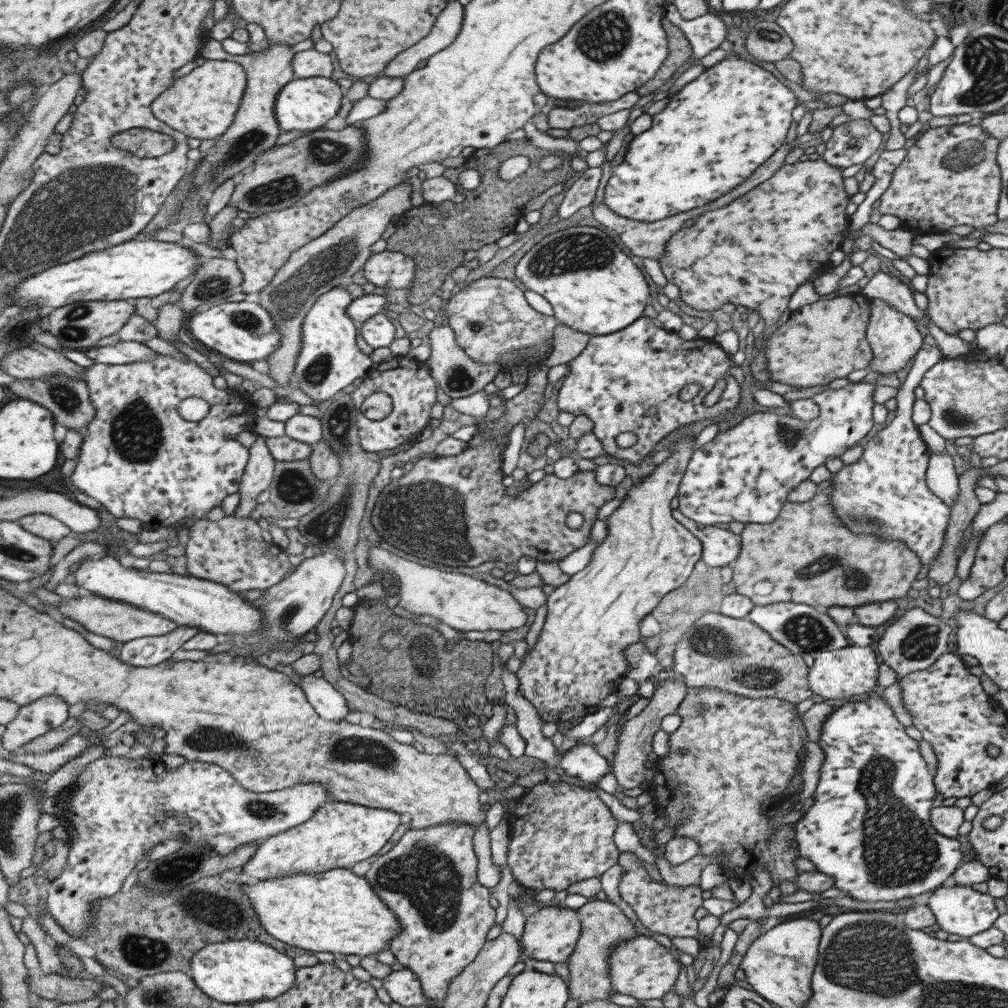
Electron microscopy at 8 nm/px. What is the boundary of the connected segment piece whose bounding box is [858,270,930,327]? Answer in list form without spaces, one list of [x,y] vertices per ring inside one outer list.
[[[879,270],[863,288],[859,289],[858,293],[884,300],[894,310],[919,322],[919,324],[923,324],[923,326],[927,327],[930,322],[928,315],[924,315],[924,312],[920,311],[914,303],[909,287],[902,283],[895,274],[886,274]]]

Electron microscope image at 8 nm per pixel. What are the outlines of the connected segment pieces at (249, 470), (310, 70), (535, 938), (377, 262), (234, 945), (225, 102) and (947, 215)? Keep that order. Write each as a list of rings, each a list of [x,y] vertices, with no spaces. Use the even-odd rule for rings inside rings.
[[[257,435],[248,450],[249,460],[238,487],[239,505],[231,516],[235,518],[251,518],[250,514],[255,513],[259,506],[256,503],[257,496],[269,488],[270,480],[273,478],[275,461],[269,455],[263,437]]]
[[[315,49],[293,53],[290,63],[294,79],[330,78],[333,70],[329,53],[321,53]]]
[[[541,908],[524,919],[523,931],[519,937],[519,954],[528,959],[543,962],[566,962],[567,957],[575,950],[575,944],[580,936],[580,923],[575,910],[569,908]]]
[[[400,252],[372,253],[362,266],[367,282],[382,289],[406,288],[411,285],[415,264]]]
[[[249,940],[217,942],[201,948],[189,962],[188,976],[200,992],[223,1004],[278,998],[293,985],[295,967],[291,957],[267,944]]]
[[[207,59],[186,76],[175,78],[167,91],[151,101],[150,111],[157,120],[189,138],[212,139],[233,122],[245,86],[246,73],[240,64]]]
[[[979,125],[939,126],[920,132],[906,148],[906,155],[895,167],[889,186],[879,198],[879,214],[893,214],[913,234],[947,232],[955,226],[975,230],[989,229],[998,219],[996,204],[1000,193],[1000,170],[996,163],[999,140],[989,136]]]

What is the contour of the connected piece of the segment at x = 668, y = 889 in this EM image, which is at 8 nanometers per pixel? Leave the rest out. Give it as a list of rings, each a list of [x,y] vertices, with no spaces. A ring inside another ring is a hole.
[[[621,851],[616,863],[621,867],[621,878],[618,893],[621,900],[627,903],[637,920],[647,931],[669,938],[693,938],[700,946],[709,946],[709,936],[697,936],[697,924],[693,917],[696,908],[701,906],[701,888],[699,886],[675,886],[653,881],[647,871],[640,865],[633,853]]]

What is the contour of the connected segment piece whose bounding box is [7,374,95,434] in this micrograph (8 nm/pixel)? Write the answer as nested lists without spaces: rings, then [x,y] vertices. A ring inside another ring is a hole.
[[[50,374],[43,378],[27,380],[26,378],[15,378],[15,381],[7,383],[8,389],[17,394],[21,399],[35,401],[43,408],[51,412],[54,422],[61,424],[66,429],[75,430],[81,434],[85,432],[85,424],[94,417],[95,409],[91,404],[88,388],[83,380],[69,378],[60,374]]]

